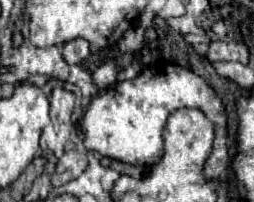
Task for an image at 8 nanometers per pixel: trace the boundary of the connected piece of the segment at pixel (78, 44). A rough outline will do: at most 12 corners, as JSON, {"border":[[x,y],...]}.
{"border":[[70,40],[62,46],[68,64],[82,64],[90,56],[90,42]]}

